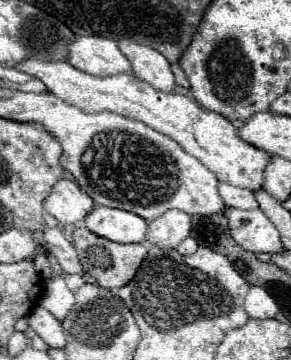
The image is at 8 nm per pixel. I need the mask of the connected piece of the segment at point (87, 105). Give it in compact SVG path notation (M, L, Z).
M28 58L16 64L16 68L30 76L36 76L38 80L44 82L50 94L58 96L66 104L80 108L82 112L94 114L94 112L108 110L132 120L140 120L146 126L170 136L188 154L198 158L210 172L214 172L216 178L222 182L248 188L248 190L262 188L262 180L264 180L262 172L266 164L270 162L270 154L244 142L238 136L238 128L234 128L224 116L202 108L196 100L184 94L156 90L150 84L134 78L132 74L92 76L74 68L68 62L44 62L44 60Z

